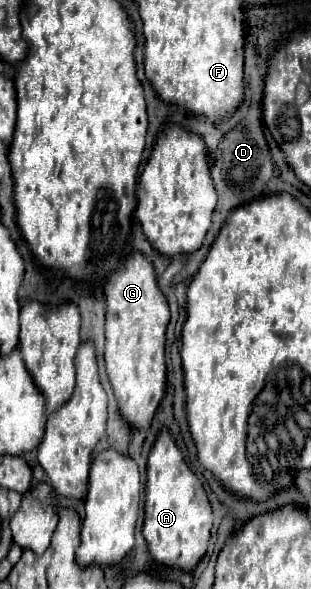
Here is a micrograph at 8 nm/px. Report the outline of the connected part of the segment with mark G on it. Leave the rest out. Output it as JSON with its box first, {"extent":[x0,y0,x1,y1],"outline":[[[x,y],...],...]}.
{"extent":[104,254,170,430],"outline":[[[130,254],[110,276],[106,288],[106,346],[104,360],[120,416],[134,428],[146,430],[166,392],[166,326],[170,310],[160,292],[152,264],[142,254]]]}

